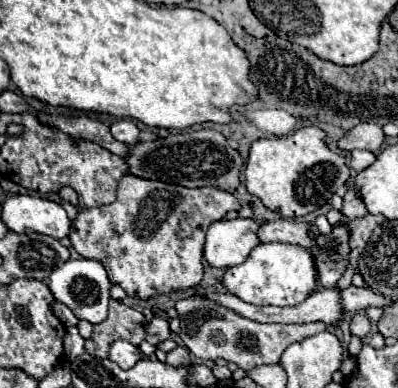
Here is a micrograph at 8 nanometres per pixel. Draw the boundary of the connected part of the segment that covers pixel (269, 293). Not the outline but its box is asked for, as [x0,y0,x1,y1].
[221,243,317,305]

